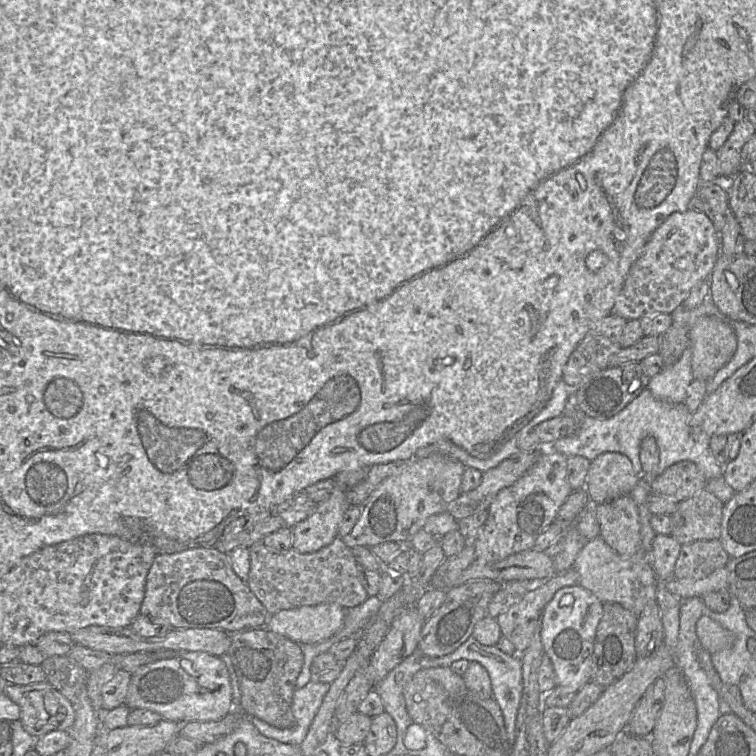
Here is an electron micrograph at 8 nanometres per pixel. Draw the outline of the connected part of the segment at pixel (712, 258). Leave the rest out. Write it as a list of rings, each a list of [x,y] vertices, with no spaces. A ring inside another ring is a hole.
[[[687,209],[669,215],[651,234],[630,267],[611,314],[626,321],[658,313],[672,313],[694,285],[709,280],[720,254],[720,234],[701,211]]]

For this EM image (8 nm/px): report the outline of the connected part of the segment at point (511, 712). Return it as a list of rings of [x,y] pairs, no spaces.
[[[471,635],[452,653],[442,657],[436,657],[434,662],[441,664],[442,667],[450,667],[453,662],[460,659],[466,659],[469,662],[476,661],[487,670],[491,680],[492,698],[495,699],[501,709],[511,751],[515,741],[516,716],[523,692],[520,654],[509,655],[502,652],[496,646],[482,645]]]

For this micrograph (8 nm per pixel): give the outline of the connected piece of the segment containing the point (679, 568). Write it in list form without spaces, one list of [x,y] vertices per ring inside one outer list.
[[[719,539],[699,540],[682,545],[672,577],[677,580],[703,579],[725,567],[729,559]]]

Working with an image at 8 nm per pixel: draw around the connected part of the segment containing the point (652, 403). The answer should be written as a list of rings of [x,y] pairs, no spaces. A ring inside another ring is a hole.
[[[688,346],[675,364],[664,367],[659,373],[651,377],[646,389],[620,412],[609,418],[593,418],[579,410],[565,412],[562,415],[570,415],[578,419],[579,432],[571,437],[558,439],[548,447],[549,450],[561,453],[566,457],[579,455],[591,462],[605,452],[618,452],[630,459],[635,473],[639,476],[638,483],[630,495],[638,506],[642,550],[647,556],[656,535],[650,525],[652,513],[646,506],[646,498],[650,493],[652,480],[669,466],[683,460],[694,462],[703,472],[706,480],[723,476],[723,466],[717,462],[710,450],[711,437],[703,430],[698,438],[692,437],[692,428],[690,428],[692,413],[684,403],[687,388],[693,380],[691,364],[692,349]],[[647,436],[654,437],[657,442],[659,463],[655,472],[642,474],[640,444]]]

